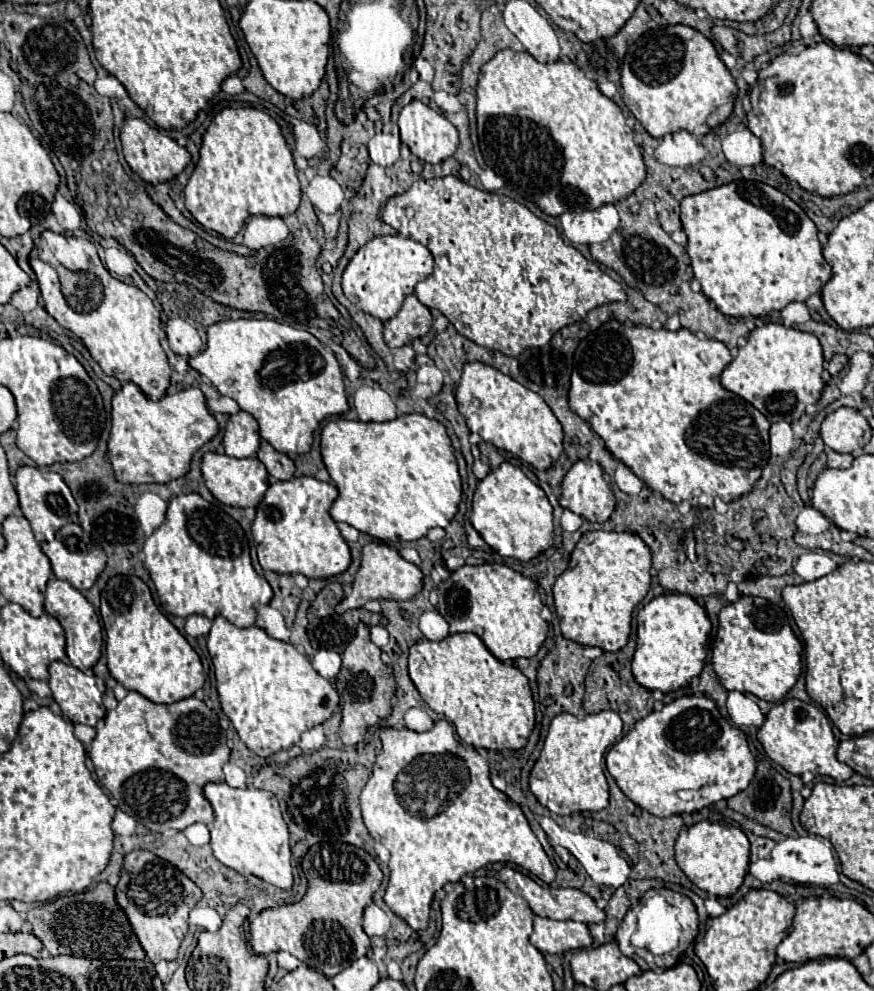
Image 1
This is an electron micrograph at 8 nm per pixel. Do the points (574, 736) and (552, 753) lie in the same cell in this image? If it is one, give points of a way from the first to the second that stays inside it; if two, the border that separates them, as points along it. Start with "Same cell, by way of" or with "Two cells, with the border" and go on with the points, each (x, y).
Same cell, by way of (550, 752)

